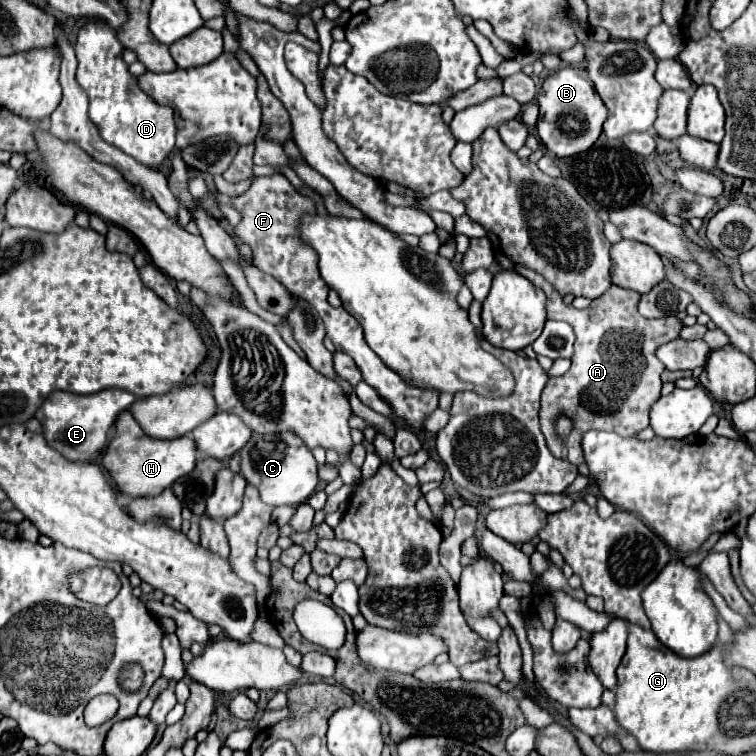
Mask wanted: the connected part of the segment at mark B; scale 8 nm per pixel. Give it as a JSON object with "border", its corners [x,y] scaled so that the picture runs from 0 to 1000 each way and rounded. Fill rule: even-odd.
{"border":[[[747,89],[729,97],[716,112],[710,136],[713,136],[713,160],[710,160],[713,181],[718,192],[737,208],[755,208],[776,200],[795,179],[795,165],[806,155],[806,147],[800,136],[795,136],[795,128],[790,126],[774,89]]]}

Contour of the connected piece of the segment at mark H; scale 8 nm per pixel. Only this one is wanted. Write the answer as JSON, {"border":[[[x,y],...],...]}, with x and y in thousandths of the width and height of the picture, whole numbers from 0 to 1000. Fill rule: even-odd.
{"border":[[[163,544],[152,560],[152,578],[144,583],[144,591],[136,602],[136,615],[155,639],[157,649],[171,657],[187,655],[210,655],[216,647],[226,644],[242,628],[250,628],[261,615],[261,589],[253,575],[242,575],[234,581],[202,581],[197,578],[173,544]]]}

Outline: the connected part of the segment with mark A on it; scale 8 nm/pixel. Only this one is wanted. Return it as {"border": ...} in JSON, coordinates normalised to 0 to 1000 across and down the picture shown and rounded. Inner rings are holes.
{"border":[[[681,351],[681,358],[716,380],[724,390],[724,422],[750,425],[761,435],[761,467],[755,472],[755,488],[742,499],[729,499],[716,522],[716,570],[724,581],[724,591],[739,607],[750,607],[758,615],[769,615],[771,594],[769,578],[774,570],[798,567],[813,570],[824,578],[843,575],[858,562],[858,538],[874,525],[874,493],[877,480],[866,472],[866,462],[877,454],[896,448],[901,425],[890,417],[872,422],[853,422],[843,414],[845,388],[808,377],[795,393],[784,396],[779,409],[761,409],[750,403],[739,385],[726,380],[726,372],[700,358],[700,353]],[[737,552],[753,552],[758,557],[755,573],[742,581],[737,575]]]}

